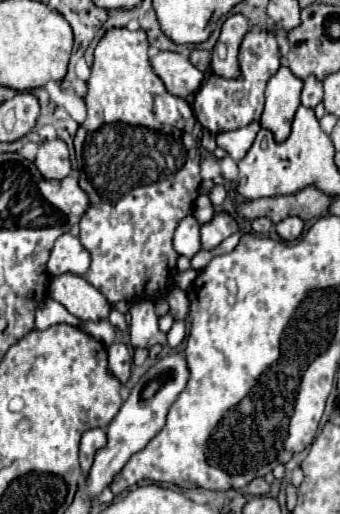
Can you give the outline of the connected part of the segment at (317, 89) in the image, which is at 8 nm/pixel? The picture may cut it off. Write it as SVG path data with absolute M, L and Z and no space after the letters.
M310 77L304 81L304 89L302 89L302 105L314 109L318 103L322 101L322 81Z

